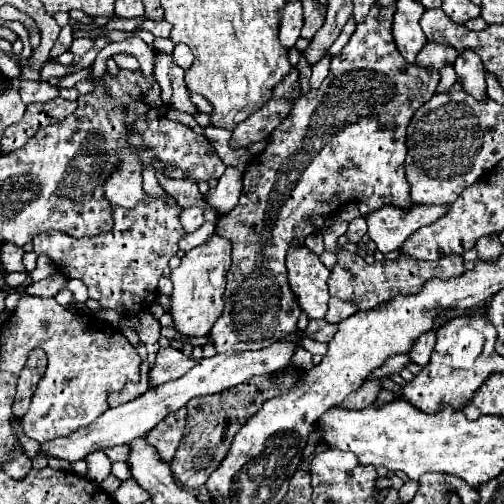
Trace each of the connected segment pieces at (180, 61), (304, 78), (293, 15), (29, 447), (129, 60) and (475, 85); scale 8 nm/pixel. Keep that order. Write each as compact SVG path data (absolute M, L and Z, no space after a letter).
M180 43L180 45L176 45L176 47L174 47L172 59L174 59L174 63L176 63L176 65L180 65L182 69L188 69L188 67L192 65L192 59L194 59L194 55L192 55L192 51L188 49L188 45Z
M301 53L299 63L297 64L297 69L300 71L300 86L302 89L302 95L305 95L310 91L309 78L311 76L311 67L308 64L305 56Z
M288 1L282 9L278 9L278 19L280 19L280 29L278 29L280 43L286 49L292 49L302 29L302 3Z
M13 413L12 418L13 421L16 421L16 432L18 433L20 442L25 449L26 454L31 459L34 458L36 455L39 454L40 444L37 441L26 437L24 435L24 432L22 431L22 428L18 427L18 419L20 419L20 417L16 417L16 415L14 415Z
M120 53L120 55L114 55L114 61L118 63L118 67L122 69L130 69L130 71L136 71L140 69L138 65L138 59L134 55L128 55L128 53Z
M464 49L454 63L456 75L460 77L464 91L472 93L472 97L486 97L486 81L484 81L484 65L480 57L472 49Z

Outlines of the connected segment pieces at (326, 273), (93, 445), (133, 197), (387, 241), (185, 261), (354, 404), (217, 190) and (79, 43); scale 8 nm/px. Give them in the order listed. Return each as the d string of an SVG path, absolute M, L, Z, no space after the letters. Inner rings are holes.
M306 245L290 247L286 257L288 283L298 297L298 305L310 319L322 319L328 309L330 269Z
M276 341L270 347L258 349L258 351L232 351L232 353L218 353L210 359L202 359L194 369L190 369L184 377L176 381L168 381L164 385L158 385L156 389L148 389L144 395L136 397L134 401L128 401L116 409L108 409L104 415L100 415L92 425L72 433L72 437L58 437L56 441L42 443L42 453L46 457L58 457L66 461L78 461L84 459L92 451L102 451L114 445L128 443L136 437L144 437L150 429L154 429L168 413L184 407L192 397L208 395L208 393L220 393L228 387L240 385L256 375L270 375L284 367L288 367L292 355L296 353L298 345L294 341Z
M122 149L120 155L122 165L112 173L112 177L108 177L108 183L104 183L104 193L112 205L130 209L146 197L146 191L142 189L142 169L130 149Z
M384 205L376 211L370 211L366 217L368 237L376 243L378 251L392 253L402 247L406 237L416 229L430 225L446 213L444 205L416 205L400 209L396 205Z
M212 233L206 243L184 253L180 267L172 269L170 279L174 283L174 291L172 291L170 315L180 335L184 337L208 335L214 321L220 317L224 309L222 293L226 285L226 273L230 269L230 249L232 249L232 243L228 239L224 239L218 233Z
M370 379L360 389L356 389L356 393L348 395L340 405L350 409L364 409L376 401L380 391L382 391L382 379Z
M228 165L224 175L218 179L218 185L210 189L208 196L204 199L211 207L224 215L234 209L240 193L242 193L242 171Z
M80 37L80 39L74 39L72 41L72 45L70 45L70 51L74 53L74 55L84 55L84 53L88 53L92 47L96 45L96 39L90 39L90 37Z

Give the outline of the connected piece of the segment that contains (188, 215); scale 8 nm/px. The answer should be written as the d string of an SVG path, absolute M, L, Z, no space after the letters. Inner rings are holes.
M190 207L190 209L182 209L180 211L180 221L184 231L196 231L202 223L204 223L204 211L200 207Z

